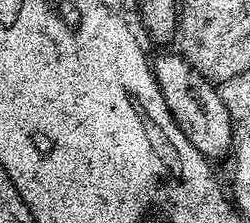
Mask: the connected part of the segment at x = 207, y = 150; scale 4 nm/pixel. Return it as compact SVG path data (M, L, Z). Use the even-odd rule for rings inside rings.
M183 53L160 54L151 59L152 71L156 77L158 88L162 92L162 100L166 100L166 108L170 108L170 116L182 128L186 140L198 148L203 158L209 160L227 159L229 150L232 149L234 125L232 114L224 103L224 98L219 94L217 87L201 76L198 71L184 59Z

